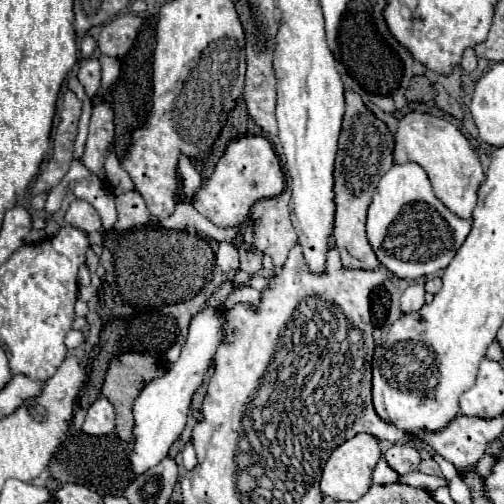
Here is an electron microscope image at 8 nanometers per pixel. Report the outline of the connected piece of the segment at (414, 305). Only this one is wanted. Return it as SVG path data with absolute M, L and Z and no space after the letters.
M410 285L404 295L402 295L402 311L404 313L412 313L412 311L418 311L422 305L424 305L424 295L426 295L426 289L422 285Z

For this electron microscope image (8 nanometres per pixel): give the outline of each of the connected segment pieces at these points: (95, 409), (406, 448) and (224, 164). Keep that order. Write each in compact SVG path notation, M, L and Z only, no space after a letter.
M98 397L88 407L82 431L88 435L108 435L114 431L114 409L106 397Z
M408 443L394 445L392 449L388 449L384 453L384 459L400 475L406 475L406 473L412 473L412 471L420 471L420 463L422 463L420 451L416 447L412 447L412 445L408 445Z
M242 135L226 145L226 151L218 159L212 175L204 179L196 191L192 205L198 213L206 215L216 225L240 225L248 219L256 201L276 197L284 191L284 183L286 179L272 143L264 135Z

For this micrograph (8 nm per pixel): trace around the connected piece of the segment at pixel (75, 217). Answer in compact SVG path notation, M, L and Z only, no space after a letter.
M72 203L66 211L66 221L84 231L100 231L100 217L90 203L82 203L82 209L78 203Z

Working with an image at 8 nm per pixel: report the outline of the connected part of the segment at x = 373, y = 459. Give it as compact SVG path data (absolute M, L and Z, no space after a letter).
M358 433L352 439L344 441L342 445L338 445L332 451L330 459L324 465L322 479L320 479L322 493L332 497L334 501L358 501L370 489L372 471L380 457L382 457L382 453L380 453L376 437L372 437L368 433Z

